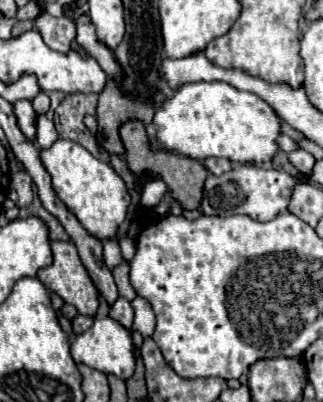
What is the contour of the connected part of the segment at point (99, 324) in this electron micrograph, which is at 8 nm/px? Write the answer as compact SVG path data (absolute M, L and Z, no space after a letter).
M106 304L98 310L96 320L92 324L90 330L82 332L74 344L72 344L72 358L76 364L86 364L90 368L96 368L104 374L114 374L120 380L130 380L134 376L136 370L136 352L134 352L134 344L132 344L132 332L128 328L124 328L122 324L114 322L108 318L108 308Z

